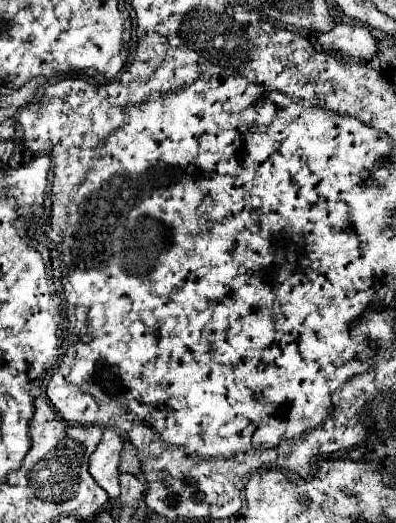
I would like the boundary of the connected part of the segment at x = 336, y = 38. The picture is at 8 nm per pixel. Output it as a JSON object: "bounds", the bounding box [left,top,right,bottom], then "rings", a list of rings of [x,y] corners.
{"bounds":[319,23,377,63],"rings":[[[337,23],[331,33],[319,35],[319,43],[327,53],[351,55],[351,57],[363,59],[363,63],[377,57],[377,41],[367,27]]]}

